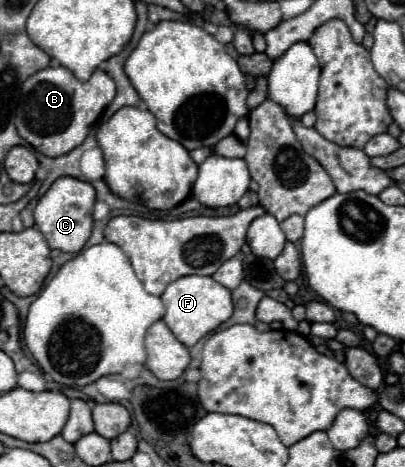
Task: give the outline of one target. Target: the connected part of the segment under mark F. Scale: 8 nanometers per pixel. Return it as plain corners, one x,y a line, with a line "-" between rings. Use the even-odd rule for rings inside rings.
183,276
175,282
171,282
165,292
161,294
161,300
167,308
163,322
169,326
169,330
175,334
175,338
185,344
187,348
199,342
203,336
211,334
215,328
231,318
233,314
233,300
231,292
215,282
211,276

